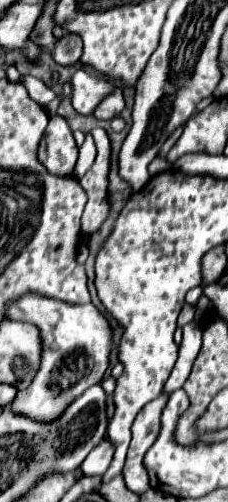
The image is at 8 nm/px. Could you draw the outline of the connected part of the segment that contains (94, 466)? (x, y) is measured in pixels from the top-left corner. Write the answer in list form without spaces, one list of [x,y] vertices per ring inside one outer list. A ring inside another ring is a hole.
[[[104,439],[84,459],[84,463],[82,463],[84,475],[104,475],[112,463],[112,457],[114,457],[114,445],[110,443],[110,439]]]

